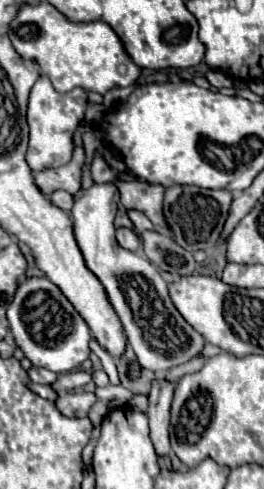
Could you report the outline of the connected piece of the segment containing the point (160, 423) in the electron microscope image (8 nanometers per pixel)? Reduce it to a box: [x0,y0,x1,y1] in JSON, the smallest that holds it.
[146,376,174,456]

